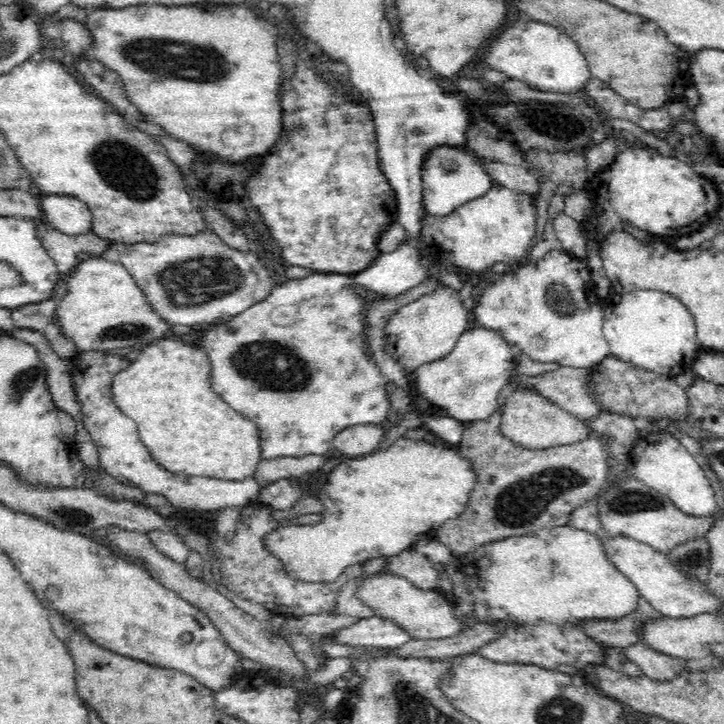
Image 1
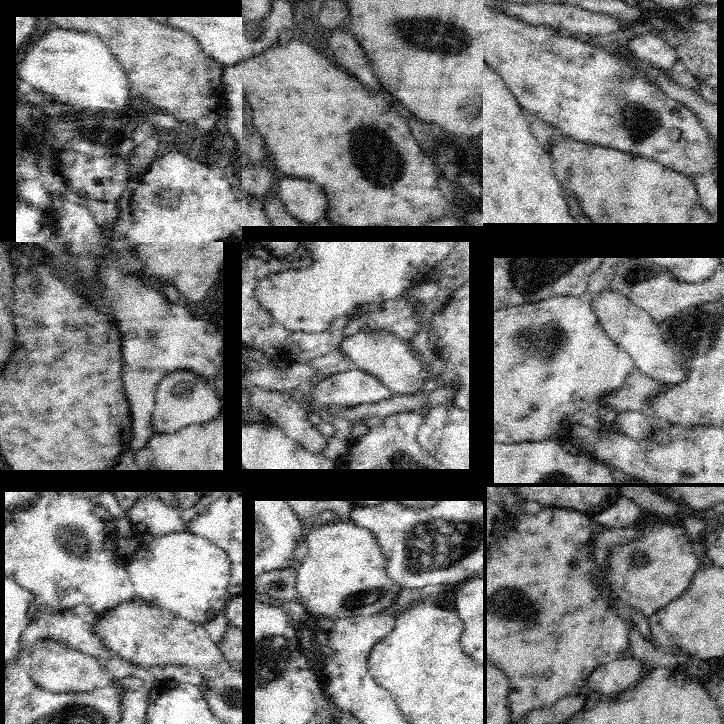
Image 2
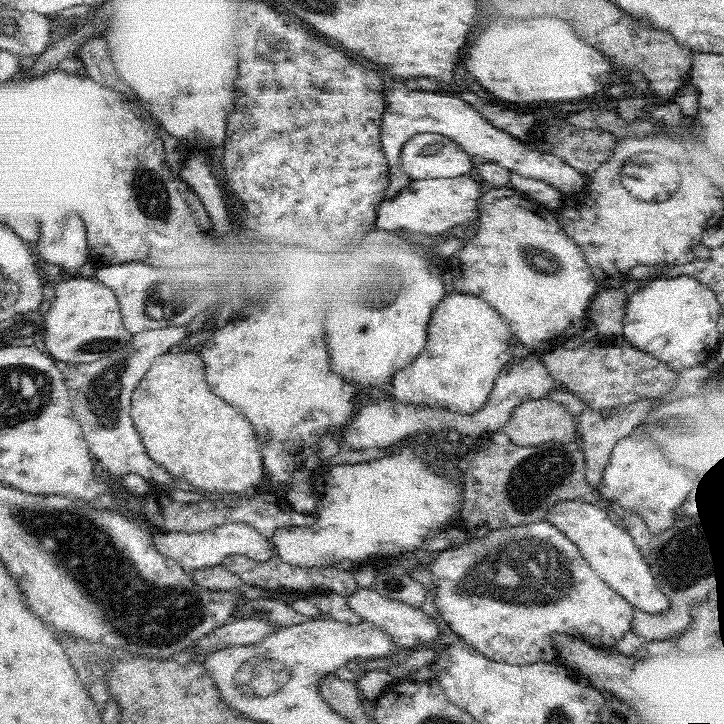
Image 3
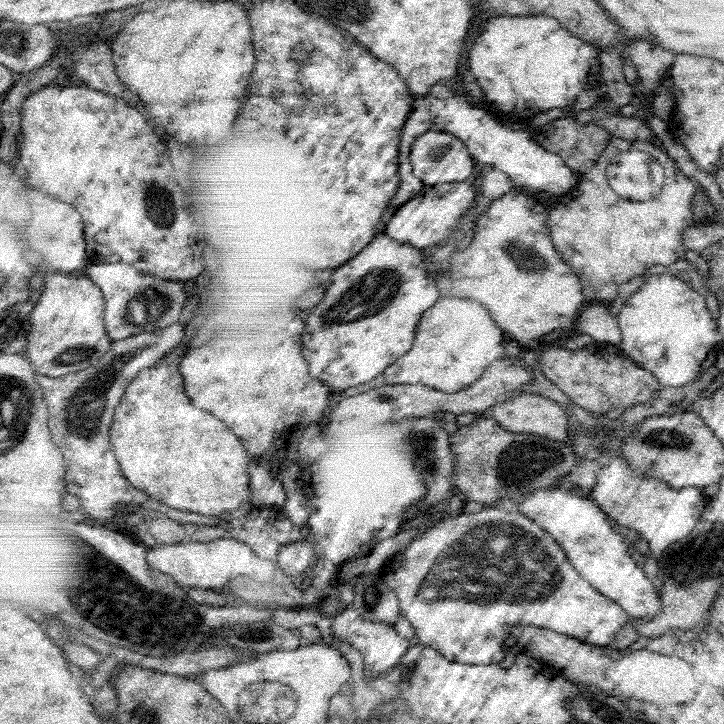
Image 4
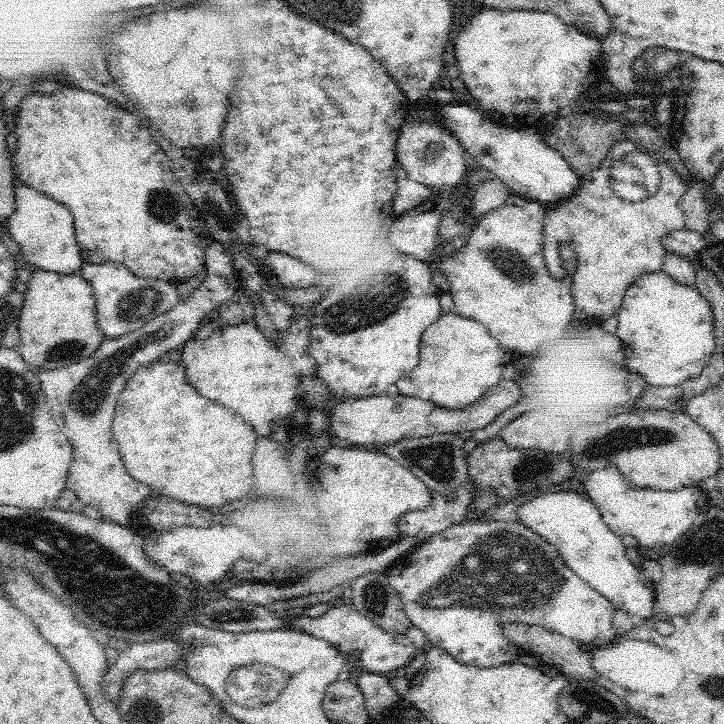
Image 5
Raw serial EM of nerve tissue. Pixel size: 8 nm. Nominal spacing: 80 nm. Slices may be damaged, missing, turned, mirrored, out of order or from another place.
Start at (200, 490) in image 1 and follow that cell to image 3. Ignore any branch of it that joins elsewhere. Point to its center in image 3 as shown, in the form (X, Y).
(100, 390)

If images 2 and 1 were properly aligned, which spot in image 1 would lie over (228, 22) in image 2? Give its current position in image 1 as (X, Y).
(694, 14)

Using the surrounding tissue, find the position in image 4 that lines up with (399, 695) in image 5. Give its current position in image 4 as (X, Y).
(391, 698)

